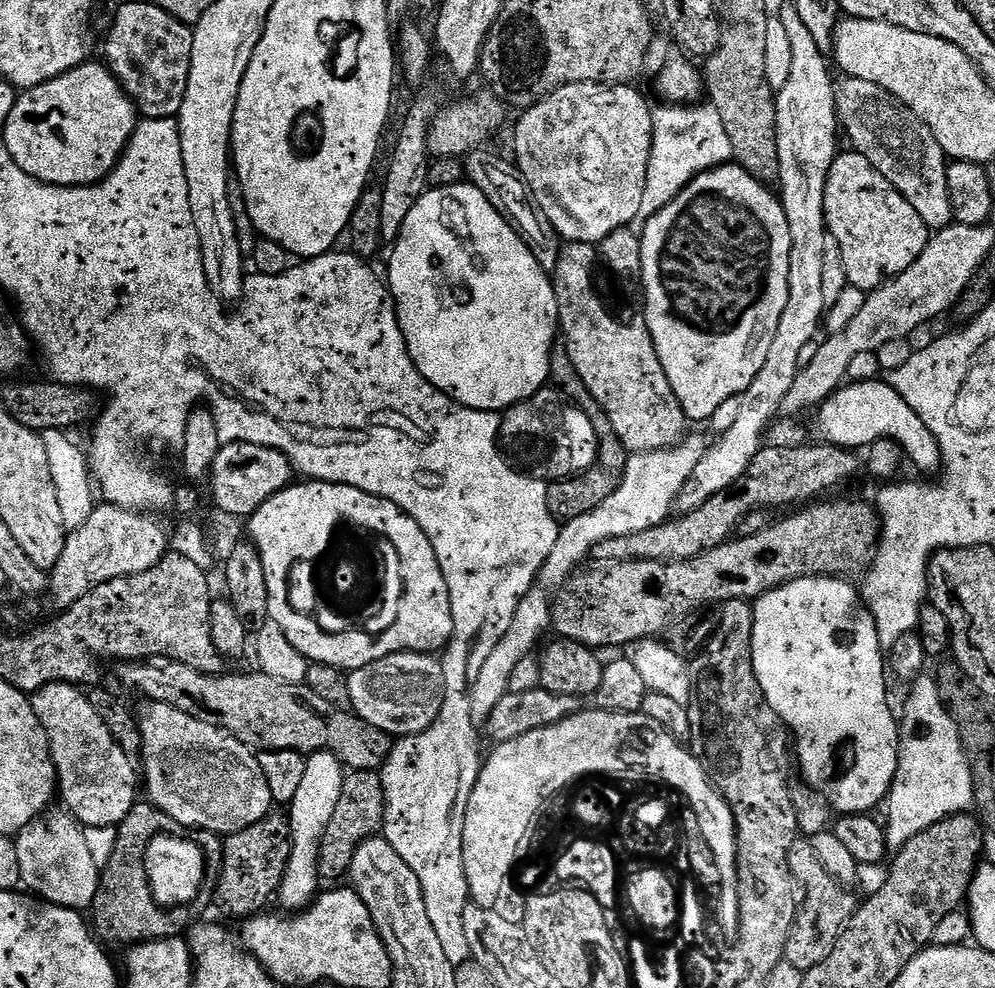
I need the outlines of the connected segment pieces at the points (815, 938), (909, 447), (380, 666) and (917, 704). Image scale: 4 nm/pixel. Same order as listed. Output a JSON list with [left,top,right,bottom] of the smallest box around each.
[[784,839,858,972],[815,379,942,474],[348,652,444,738],[886,675,978,846]]

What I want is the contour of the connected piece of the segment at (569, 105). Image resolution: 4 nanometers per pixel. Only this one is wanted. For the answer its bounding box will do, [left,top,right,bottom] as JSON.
[514,84,653,245]

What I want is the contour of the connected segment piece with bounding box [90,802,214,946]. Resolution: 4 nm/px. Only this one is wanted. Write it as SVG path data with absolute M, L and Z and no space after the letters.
M137 802L117 827L117 844L110 855L107 866L100 873L97 896L90 907L90 920L94 932L105 945L144 944L147 940L169 940L171 936L183 937L193 927L192 915L198 916L210 908L214 902L211 891L202 890L187 906L165 910L152 896L148 881L144 855L156 836L183 837L186 829L165 812L158 811L150 802Z

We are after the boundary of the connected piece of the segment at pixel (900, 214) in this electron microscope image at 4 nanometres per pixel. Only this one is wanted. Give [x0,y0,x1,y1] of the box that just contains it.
[824,150,930,293]

